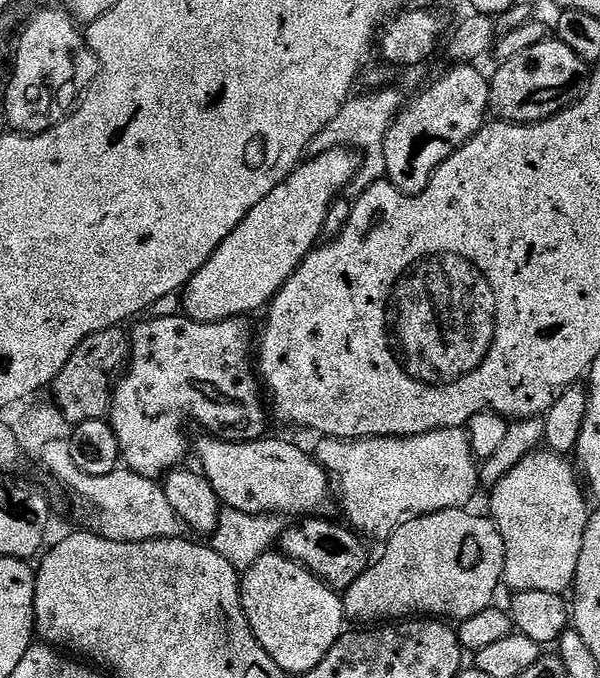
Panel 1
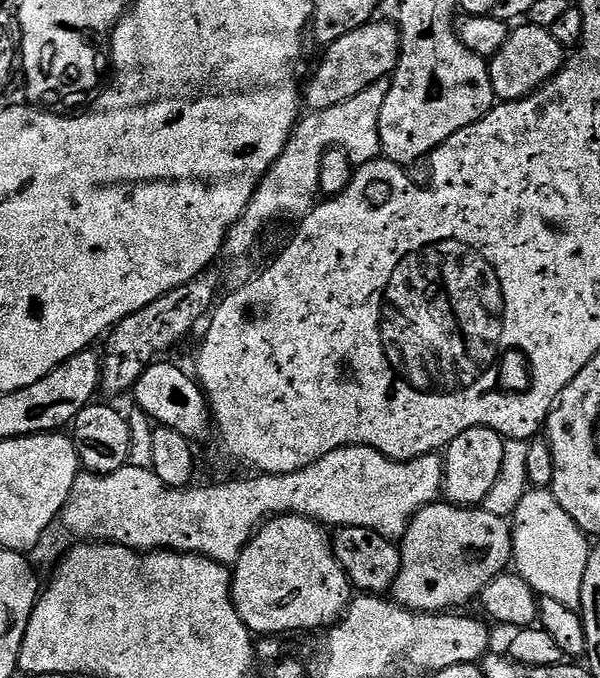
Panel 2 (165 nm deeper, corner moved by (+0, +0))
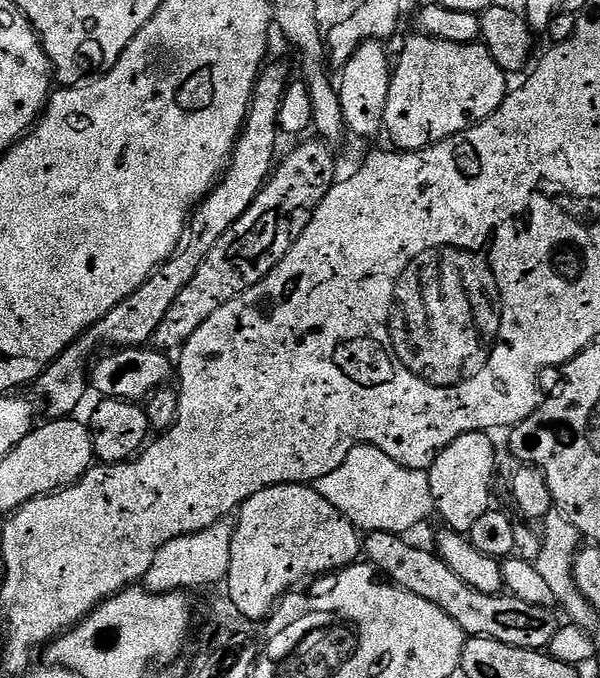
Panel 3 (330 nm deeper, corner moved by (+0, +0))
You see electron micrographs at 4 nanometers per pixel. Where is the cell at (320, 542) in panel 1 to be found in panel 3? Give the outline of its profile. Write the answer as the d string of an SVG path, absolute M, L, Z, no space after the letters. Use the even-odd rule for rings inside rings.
M369 532L363 537L362 552L367 563L379 575L380 572L384 575L381 577L385 581L410 594L418 594L418 598L426 598L426 602L434 602L442 614L454 618L454 622L462 626L465 637L489 636L491 640L506 642L515 648L544 650L562 627L561 617L552 608L530 606L530 602L522 602L522 598L507 594L482 594L466 586L466 582L462 582L462 578L458 578L458 574L454 574L454 570L450 570L450 566L446 566L444 559L435 551L415 548L404 540L407 539L395 532Z

